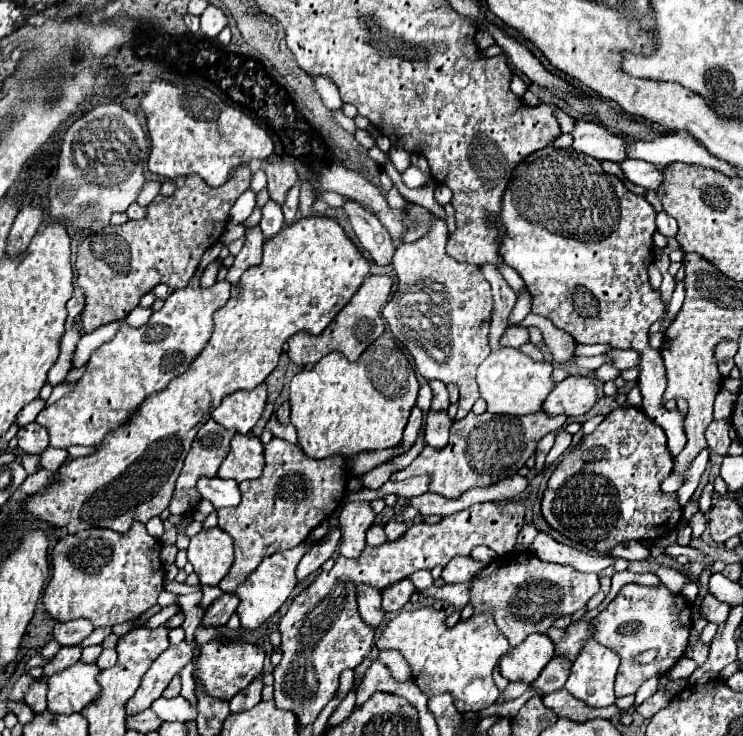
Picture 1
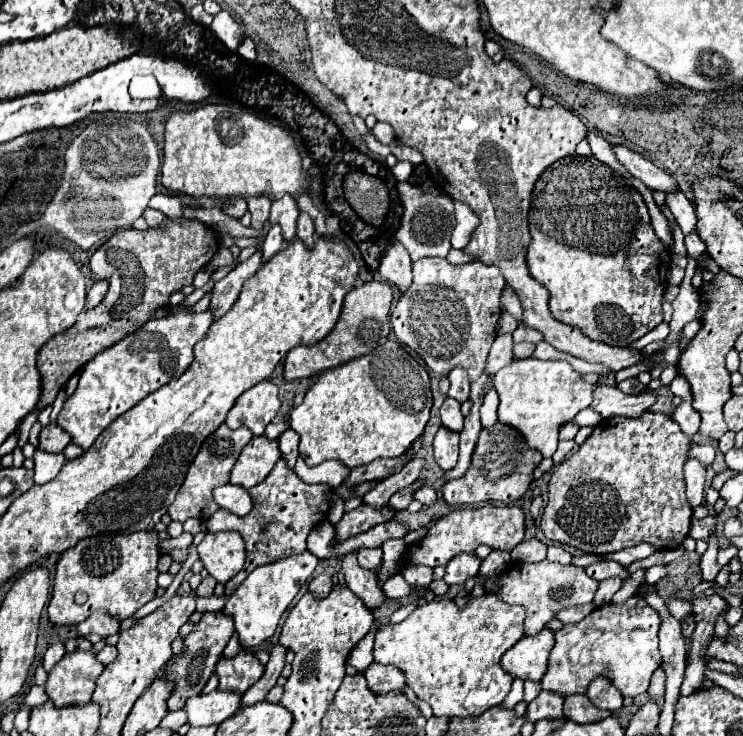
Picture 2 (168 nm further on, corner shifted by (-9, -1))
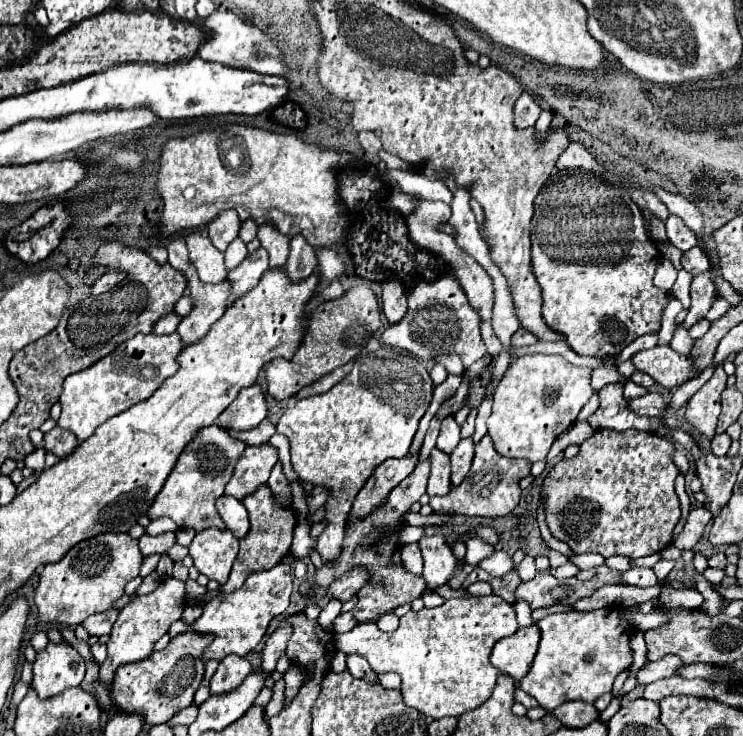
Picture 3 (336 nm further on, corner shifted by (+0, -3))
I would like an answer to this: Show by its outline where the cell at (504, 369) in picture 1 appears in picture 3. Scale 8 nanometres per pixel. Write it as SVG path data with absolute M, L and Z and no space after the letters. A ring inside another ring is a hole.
M519 356L499 382L493 396L493 412L487 418L495 450L507 458L545 460L555 438L577 420L579 410L591 394L591 368L577 368L563 356Z

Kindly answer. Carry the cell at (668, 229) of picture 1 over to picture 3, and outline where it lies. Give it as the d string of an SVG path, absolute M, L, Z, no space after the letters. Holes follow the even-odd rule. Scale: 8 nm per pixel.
M699 246L691 248L689 252L685 252L683 258L681 258L681 264L683 264L683 268L685 268L687 272L691 272L693 276L709 270L709 266L711 266L707 254L703 254L703 250L699 250Z

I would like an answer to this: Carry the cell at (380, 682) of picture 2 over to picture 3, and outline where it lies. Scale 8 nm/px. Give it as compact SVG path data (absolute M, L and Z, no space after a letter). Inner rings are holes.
M349 654L349 656L347 656L347 670L349 670L355 678L367 678L367 680L371 680L371 682L377 682L375 672L371 670L369 662L367 662L363 656Z

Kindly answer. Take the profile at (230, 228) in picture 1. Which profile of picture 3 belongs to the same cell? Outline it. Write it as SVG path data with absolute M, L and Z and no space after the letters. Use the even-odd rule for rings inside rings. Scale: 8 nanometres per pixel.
M251 220L243 222L243 226L241 226L241 230L239 230L239 238L241 238L243 242L251 242L255 236L257 236L257 224L251 222Z

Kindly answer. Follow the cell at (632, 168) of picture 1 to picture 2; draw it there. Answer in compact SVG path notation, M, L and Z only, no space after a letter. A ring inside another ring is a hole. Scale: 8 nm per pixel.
M678 188L676 192L668 192L668 194L666 194L666 204L668 204L670 212L674 214L674 218L678 220L682 232L684 232L684 234L694 232L694 224L696 224L694 206L692 206L690 200L682 194L680 188Z

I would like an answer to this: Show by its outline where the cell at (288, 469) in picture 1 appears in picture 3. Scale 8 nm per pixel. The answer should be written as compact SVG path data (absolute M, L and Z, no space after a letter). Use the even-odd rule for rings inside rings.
M261 486L257 492L253 492L251 496L247 496L243 500L247 512L249 512L249 520L251 520L251 530L249 534L241 540L241 548L239 548L239 556L233 564L231 576L227 580L227 584L221 586L221 592L233 592L237 588L243 586L243 582L247 580L249 574L259 572L259 570L271 570L283 556L289 554L291 548L291 540L293 540L293 528L295 528L295 512L291 508L281 508L273 502L271 490L269 486Z

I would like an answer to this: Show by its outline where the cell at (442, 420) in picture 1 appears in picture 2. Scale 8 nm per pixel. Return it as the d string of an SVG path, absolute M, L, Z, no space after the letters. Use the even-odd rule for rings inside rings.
M440 428L434 438L434 458L442 470L450 470L458 460L458 434Z

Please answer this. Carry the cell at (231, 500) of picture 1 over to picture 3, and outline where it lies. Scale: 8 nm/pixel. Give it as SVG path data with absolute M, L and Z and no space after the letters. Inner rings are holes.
M221 496L221 498L217 498L217 510L219 510L223 522L227 524L227 528L237 538L247 536L249 518L247 518L247 510L245 510L243 502L239 502L237 498L231 498L231 496Z

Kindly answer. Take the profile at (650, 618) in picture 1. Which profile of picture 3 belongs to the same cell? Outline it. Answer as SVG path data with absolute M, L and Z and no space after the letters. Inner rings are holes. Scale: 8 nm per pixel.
M599 608L593 612L567 612L567 614L551 614L537 622L541 628L541 642L539 650L535 654L535 660L529 668L529 672L517 682L523 692L533 696L547 712L553 712L557 706L569 700L583 700L583 702L595 702L601 694L611 692L615 676L631 666L631 650L629 650L629 638L631 638L631 624L617 616L615 608ZM585 656L591 656L591 662L585 660Z

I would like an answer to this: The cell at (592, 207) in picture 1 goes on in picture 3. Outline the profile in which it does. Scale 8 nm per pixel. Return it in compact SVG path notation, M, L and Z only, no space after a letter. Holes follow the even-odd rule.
M573 170L573 174L571 172L559 172L557 176L551 176L551 180L541 188L539 196L535 198L535 214L533 214L533 220L531 220L531 242L533 242L531 264L533 264L533 270L535 270L537 282L543 290L543 318L545 318L545 324L551 330L557 330L559 334L563 334L567 344L573 348L573 352L577 352L579 356L613 358L613 356L619 356L619 352L627 344L631 344L635 338L639 338L643 334L659 332L661 316L663 316L663 310L667 306L667 292L653 284L653 276L655 276L655 268L657 268L657 260L659 260L659 250L657 250L655 242L645 232L645 222L643 222L643 214L641 214L639 206L631 200L629 192L623 190L619 184L613 184L605 176L599 176L595 172L587 172L587 170Z

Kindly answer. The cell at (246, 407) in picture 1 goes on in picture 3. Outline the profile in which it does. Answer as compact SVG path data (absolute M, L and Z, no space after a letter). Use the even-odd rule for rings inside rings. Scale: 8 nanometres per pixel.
M259 384L243 388L239 396L227 406L227 410L215 420L221 428L251 430L267 416L267 402Z

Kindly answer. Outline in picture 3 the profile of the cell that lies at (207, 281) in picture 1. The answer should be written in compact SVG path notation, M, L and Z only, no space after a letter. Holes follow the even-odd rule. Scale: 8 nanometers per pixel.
M171 312L171 314L167 314L165 318L161 318L161 320L155 324L153 332L155 332L155 334L173 334L175 328L179 326L179 322L181 322L181 318Z

